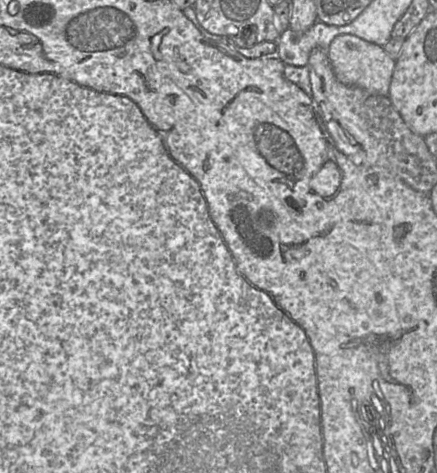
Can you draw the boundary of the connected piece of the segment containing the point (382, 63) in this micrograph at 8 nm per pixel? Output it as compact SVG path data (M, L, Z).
M344 34L333 39L327 56L336 78L343 84L361 88L369 93L388 96L396 61L382 46L367 42L357 36Z

